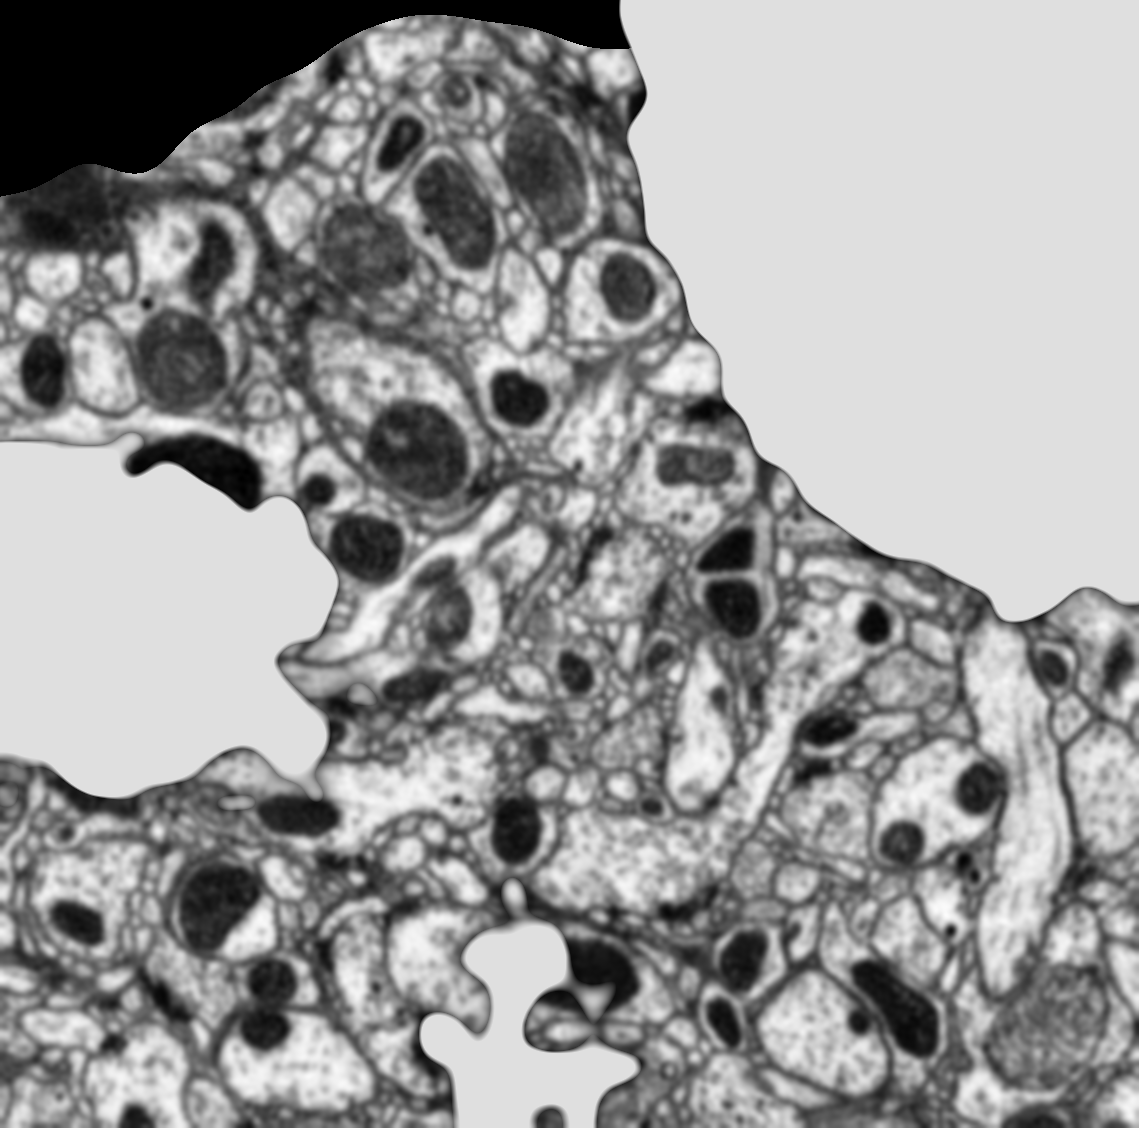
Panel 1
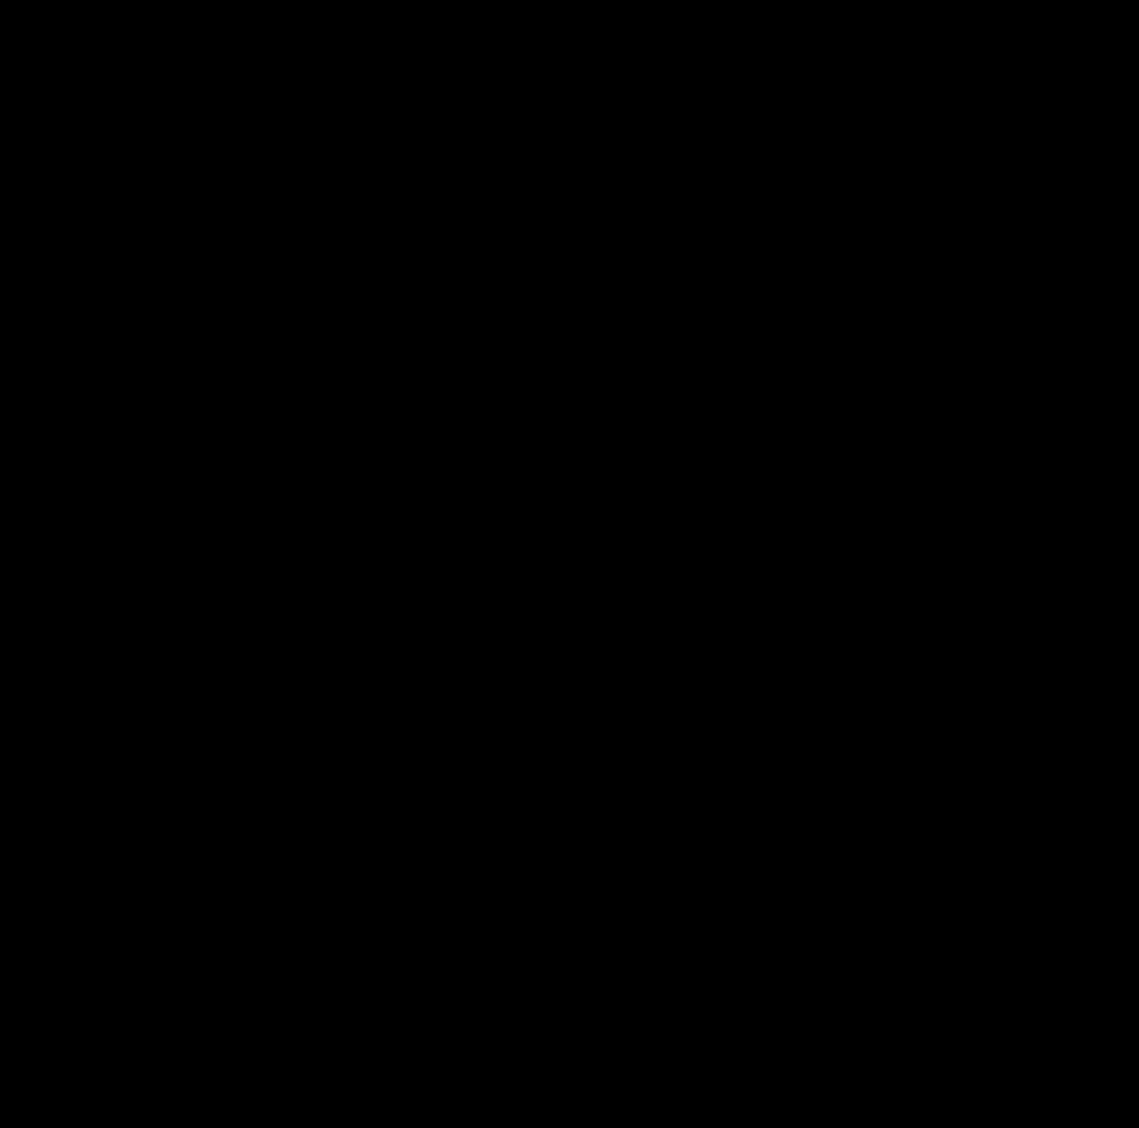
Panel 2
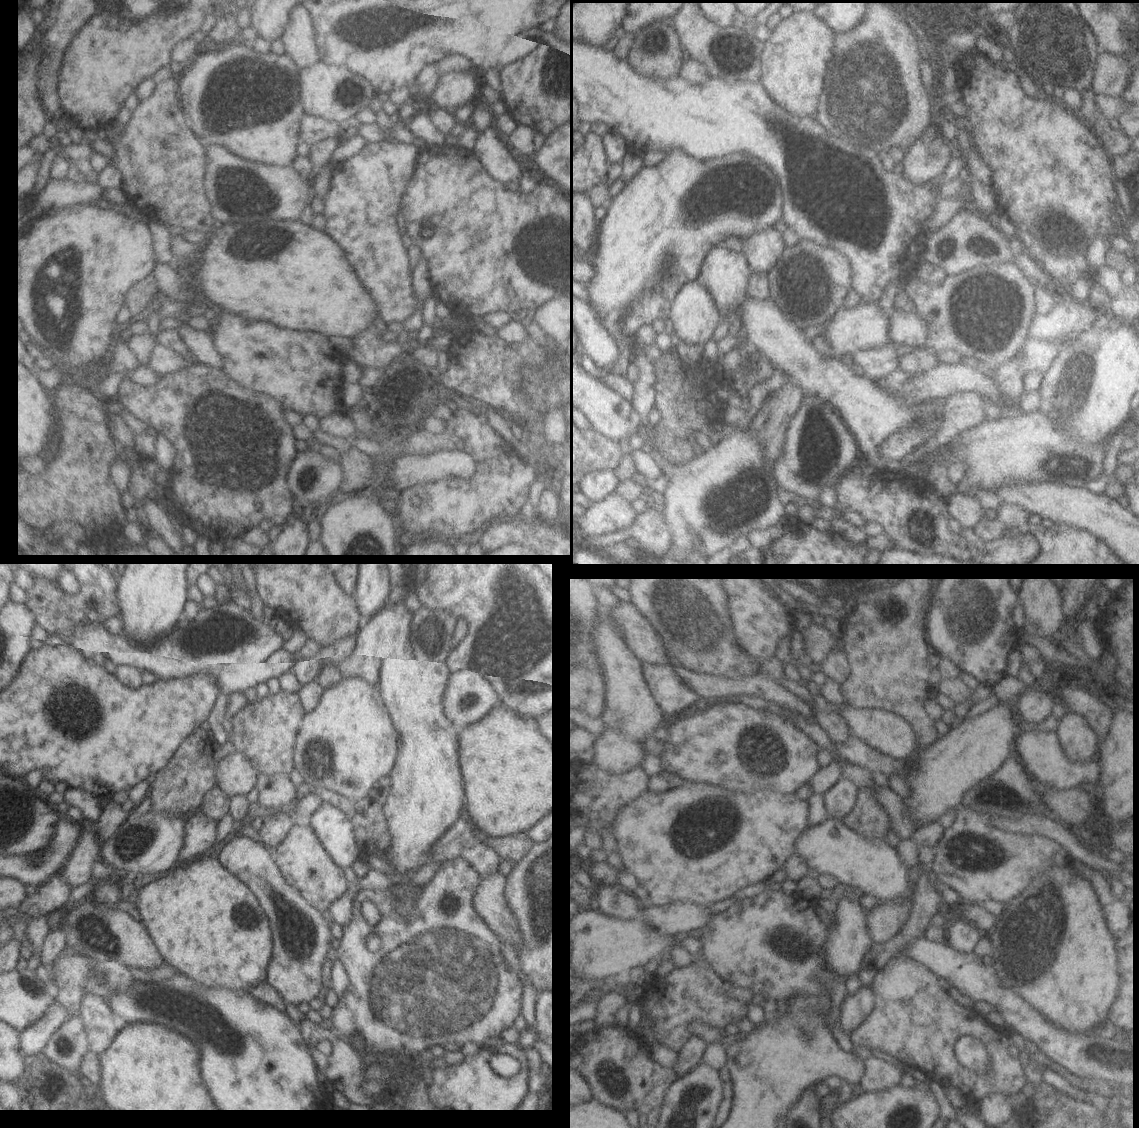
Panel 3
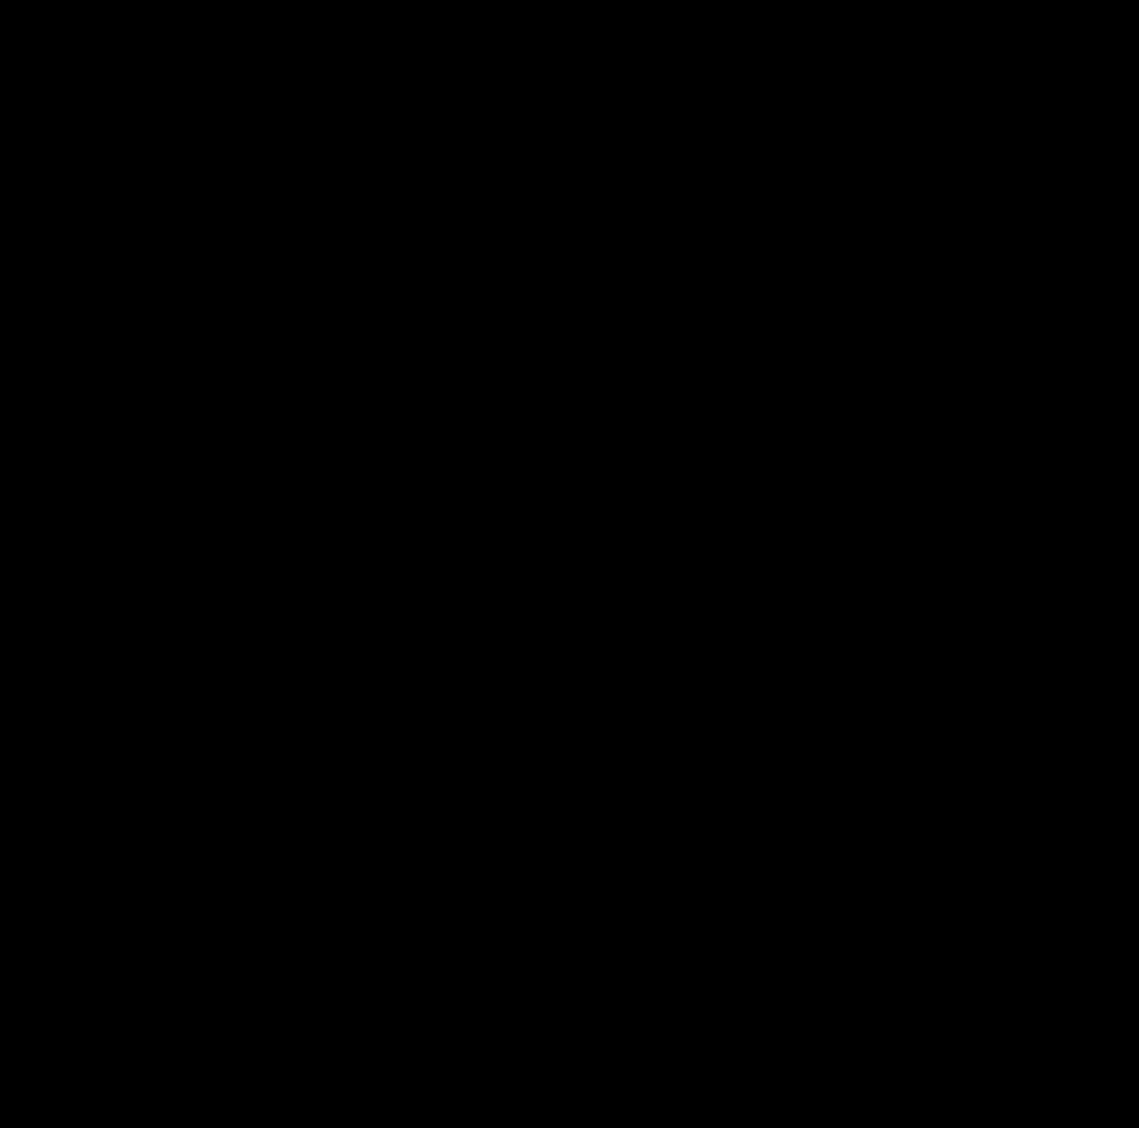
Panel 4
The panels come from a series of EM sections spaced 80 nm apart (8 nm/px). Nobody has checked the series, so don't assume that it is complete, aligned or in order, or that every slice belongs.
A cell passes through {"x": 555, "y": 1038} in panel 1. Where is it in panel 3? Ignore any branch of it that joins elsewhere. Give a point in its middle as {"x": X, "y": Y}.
{"x": 560, "y": 318}

